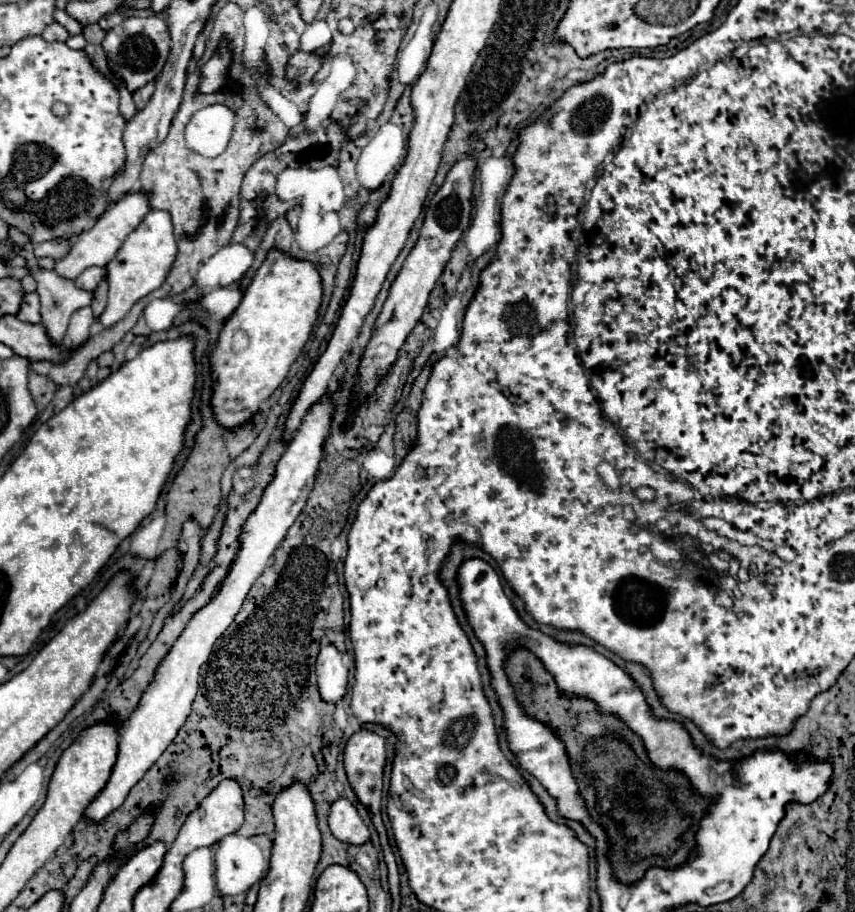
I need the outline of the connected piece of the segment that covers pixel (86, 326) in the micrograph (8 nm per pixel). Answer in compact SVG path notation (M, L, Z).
M83 307L83 309L75 311L73 317L71 317L71 323L69 323L69 329L65 333L63 345L67 349L77 349L79 345L83 345L83 341L87 341L87 337L89 337L91 325L93 325L91 307Z

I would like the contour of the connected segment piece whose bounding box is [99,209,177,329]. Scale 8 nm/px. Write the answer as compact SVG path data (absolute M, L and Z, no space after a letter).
M151 209L145 215L143 223L127 237L127 241L123 243L117 257L105 265L107 285L109 285L109 299L107 299L105 313L99 317L99 323L105 329L115 325L119 319L125 317L125 313L141 297L159 289L159 285L163 285L167 273L171 271L175 255L177 255L177 243L175 243L175 235L173 235L171 215L167 211Z

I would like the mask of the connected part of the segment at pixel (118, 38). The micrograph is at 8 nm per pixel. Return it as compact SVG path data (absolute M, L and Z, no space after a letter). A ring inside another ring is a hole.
M157 15L153 17L127 17L121 25L113 27L107 31L103 39L103 49L107 53L107 63L109 69L117 79L121 79L127 89L133 93L139 87L147 85L149 81L155 81L169 57L169 33L167 33L167 23L159 19Z

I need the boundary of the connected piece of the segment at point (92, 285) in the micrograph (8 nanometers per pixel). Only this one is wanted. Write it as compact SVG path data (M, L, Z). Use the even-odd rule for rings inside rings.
M89 267L75 279L75 287L85 291L95 291L101 281L103 281L103 267Z

